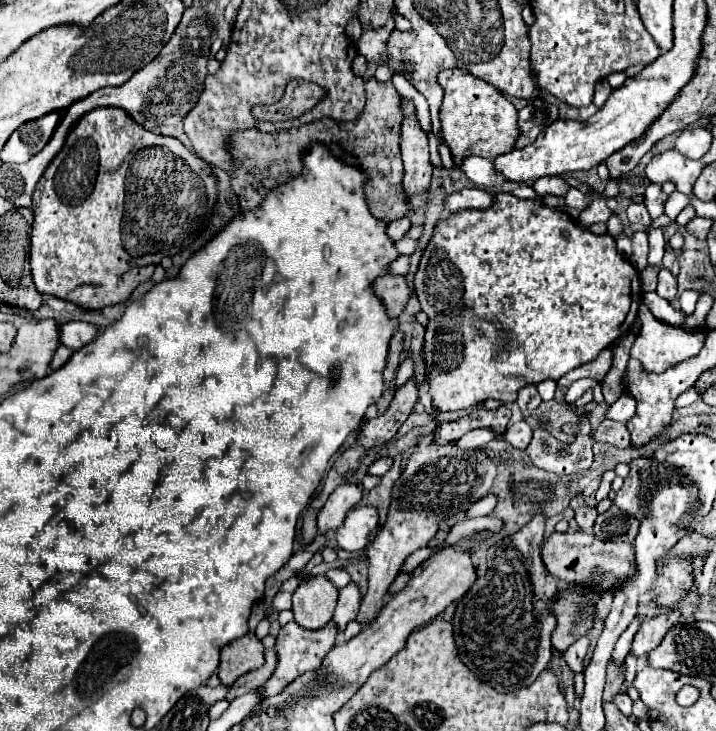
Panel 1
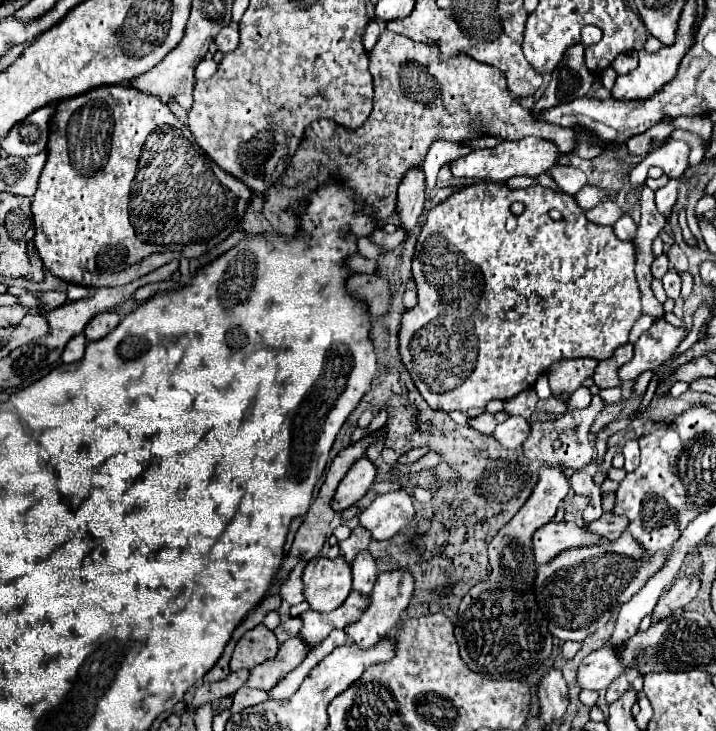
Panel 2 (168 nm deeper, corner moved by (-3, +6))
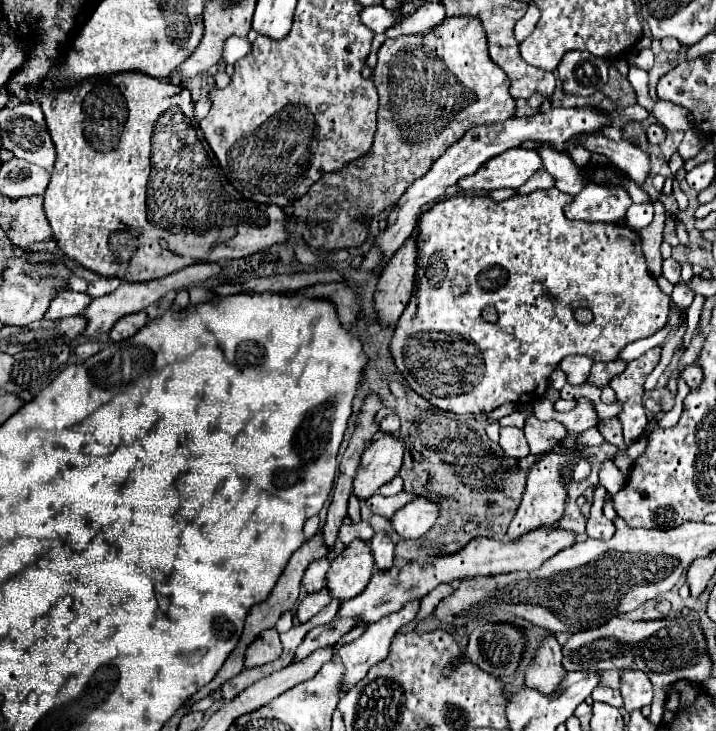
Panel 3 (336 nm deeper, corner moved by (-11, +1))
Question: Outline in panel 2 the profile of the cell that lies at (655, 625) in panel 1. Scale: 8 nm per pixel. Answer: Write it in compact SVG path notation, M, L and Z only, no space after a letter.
M679 578L663 596L659 598L655 610L653 610L653 622L665 620L673 614L675 608L687 606L699 592L699 580L697 578Z

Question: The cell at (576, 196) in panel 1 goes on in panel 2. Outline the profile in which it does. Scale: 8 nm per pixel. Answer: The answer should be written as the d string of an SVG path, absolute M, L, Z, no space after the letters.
M557 164L555 168L551 168L549 174L561 186L561 190L565 194L571 194L571 196L575 196L587 184L587 176L579 168L573 168L573 166Z

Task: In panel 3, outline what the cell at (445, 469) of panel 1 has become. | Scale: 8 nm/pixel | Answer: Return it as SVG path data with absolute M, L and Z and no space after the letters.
M411 601L411 603L407 603L403 609L399 609L397 613L391 613L389 617L383 617L383 619L379 619L377 623L369 625L367 631L365 631L359 639L355 639L355 641L345 643L345 645L339 647L337 655L339 655L341 663L345 665L345 673L343 673L343 679L341 679L341 691L343 691L343 693L347 693L351 687L355 687L355 685L367 675L367 671L369 671L375 663L387 659L389 647L391 647L391 641L393 641L397 629L399 629L401 625L409 623L409 621L417 615L417 609L419 609L419 601Z

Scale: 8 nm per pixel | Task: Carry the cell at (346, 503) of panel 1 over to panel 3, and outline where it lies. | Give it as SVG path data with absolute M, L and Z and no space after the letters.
M379 431L379 437L365 449L353 493L359 499L369 499L381 485L389 483L401 469L405 443L401 437Z

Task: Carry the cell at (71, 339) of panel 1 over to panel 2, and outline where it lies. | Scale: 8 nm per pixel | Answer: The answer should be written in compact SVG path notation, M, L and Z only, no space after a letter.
M101 312L97 316L93 316L89 320L89 324L85 326L83 334L85 338L91 342L91 340L99 340L103 336L107 336L115 326L119 324L119 316L115 312Z

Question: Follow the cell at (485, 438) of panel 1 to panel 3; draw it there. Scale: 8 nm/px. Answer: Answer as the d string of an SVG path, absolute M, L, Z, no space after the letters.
M397 475L393 481L381 485L381 487L379 487L379 493L381 493L381 495L397 495L401 489L403 489L403 479Z

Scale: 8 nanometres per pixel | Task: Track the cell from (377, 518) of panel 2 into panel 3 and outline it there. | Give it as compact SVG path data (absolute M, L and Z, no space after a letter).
M415 499L407 503L403 509L399 509L393 515L391 523L393 523L393 529L403 539L419 539L437 523L439 515L441 515L439 503L429 499Z

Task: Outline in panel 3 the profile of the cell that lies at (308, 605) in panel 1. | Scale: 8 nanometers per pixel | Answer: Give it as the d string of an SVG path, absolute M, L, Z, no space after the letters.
M355 539L331 561L331 567L327 571L327 587L335 599L347 601L367 587L373 571L375 559L371 555L369 541Z

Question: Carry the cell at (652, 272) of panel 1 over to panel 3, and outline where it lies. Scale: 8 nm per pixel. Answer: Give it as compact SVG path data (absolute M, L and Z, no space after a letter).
M665 259L663 261L663 275L675 285L681 283L681 265L675 259Z

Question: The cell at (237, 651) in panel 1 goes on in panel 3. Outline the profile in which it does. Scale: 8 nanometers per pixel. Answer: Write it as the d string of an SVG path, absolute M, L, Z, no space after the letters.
M265 629L263 633L259 633L259 637L249 645L247 653L245 653L245 667L259 667L265 663L275 661L281 655L283 647L281 647L281 639L279 633L275 629Z

